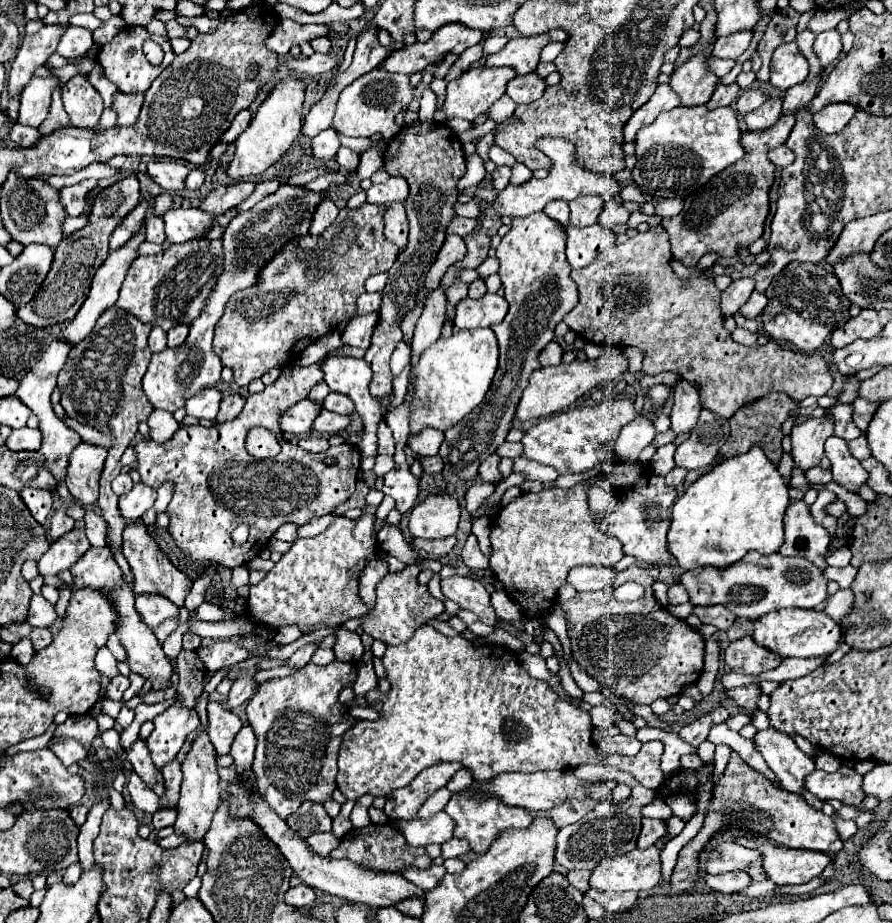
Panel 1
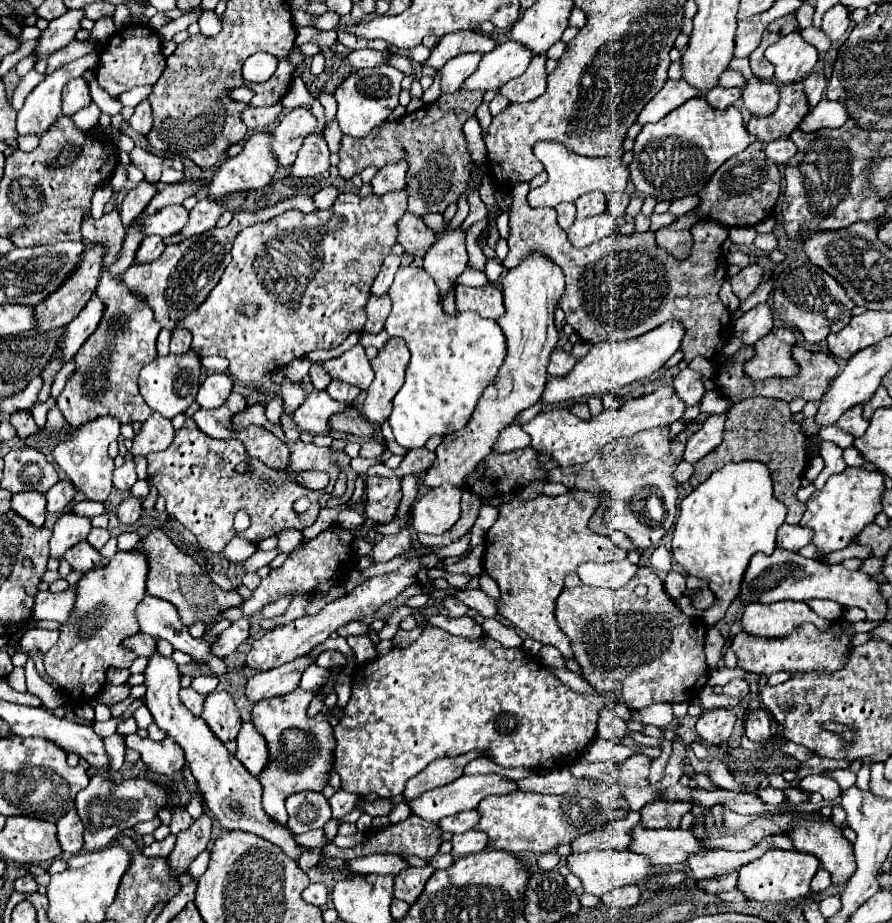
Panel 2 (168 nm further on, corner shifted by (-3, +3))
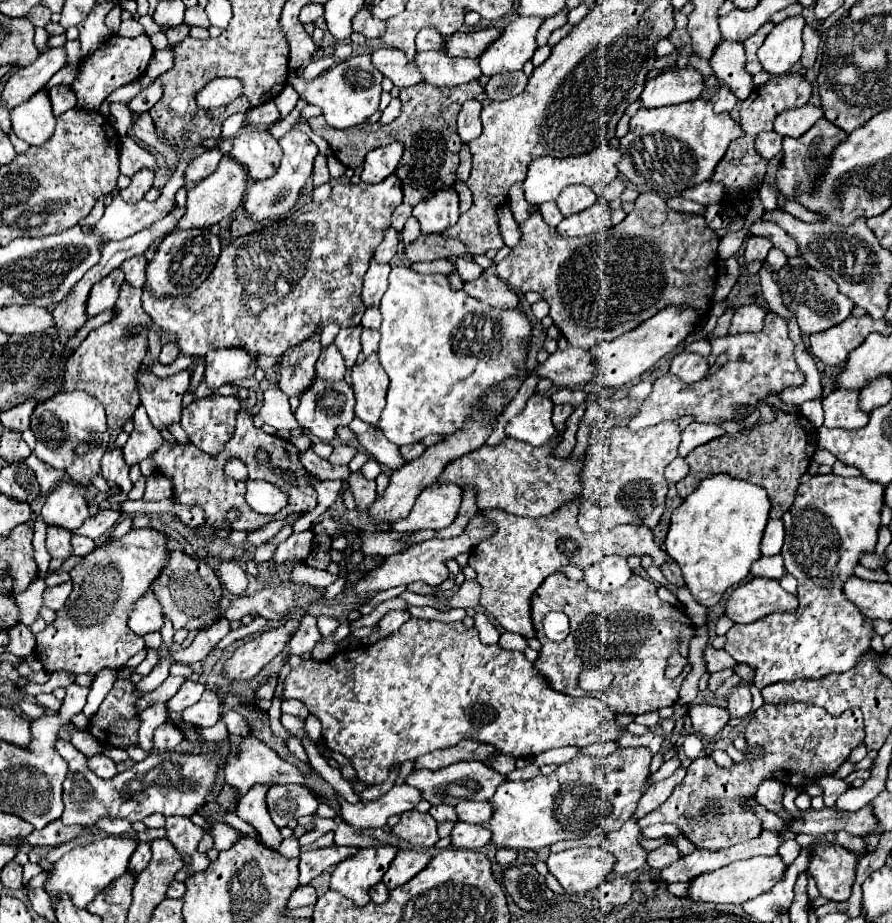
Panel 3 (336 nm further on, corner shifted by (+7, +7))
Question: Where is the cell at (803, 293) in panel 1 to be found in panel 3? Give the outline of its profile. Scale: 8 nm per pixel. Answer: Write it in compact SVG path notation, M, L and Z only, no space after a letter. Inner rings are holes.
M790 265L782 267L778 271L778 285L782 289L784 305L796 315L800 331L806 335L826 331L838 323L842 323L852 313L852 307L854 307L852 299L842 295L836 287L836 283L828 275L824 275L822 271L816 271L812 267L790 267Z

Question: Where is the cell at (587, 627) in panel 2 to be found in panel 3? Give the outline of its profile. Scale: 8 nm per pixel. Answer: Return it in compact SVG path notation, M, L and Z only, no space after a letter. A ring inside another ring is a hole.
M552 573L532 597L532 621L536 623L536 633L542 643L540 657L534 665L556 691L574 697L586 695L586 691L578 687L580 673L598 665L612 669L612 713L640 715L674 705L678 701L680 685L692 669L687 664L678 677L666 677L666 663L674 651L688 656L688 643L694 637L694 625L682 609L660 601L656 595L656 583L640 573L634 573L624 587L610 593L590 589L584 581L572 581L562 573ZM550 611L562 611L570 619L570 633L560 643L550 641L542 629L542 619Z

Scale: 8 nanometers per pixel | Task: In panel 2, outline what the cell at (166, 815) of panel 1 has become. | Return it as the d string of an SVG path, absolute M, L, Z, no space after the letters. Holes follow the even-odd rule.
M154 817L152 821L146 821L146 823L136 823L132 827L132 831L138 833L138 835L148 835L148 833L154 833L156 827L160 827L160 819L158 817Z

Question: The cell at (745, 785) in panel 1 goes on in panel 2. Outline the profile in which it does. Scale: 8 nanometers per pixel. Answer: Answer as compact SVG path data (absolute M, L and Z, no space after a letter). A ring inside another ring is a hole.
M814 815L810 819L800 819L794 823L794 831L788 833L794 841L794 849L810 853L820 861L832 877L832 885L844 885L856 871L852 845L846 843L842 829L832 821Z

